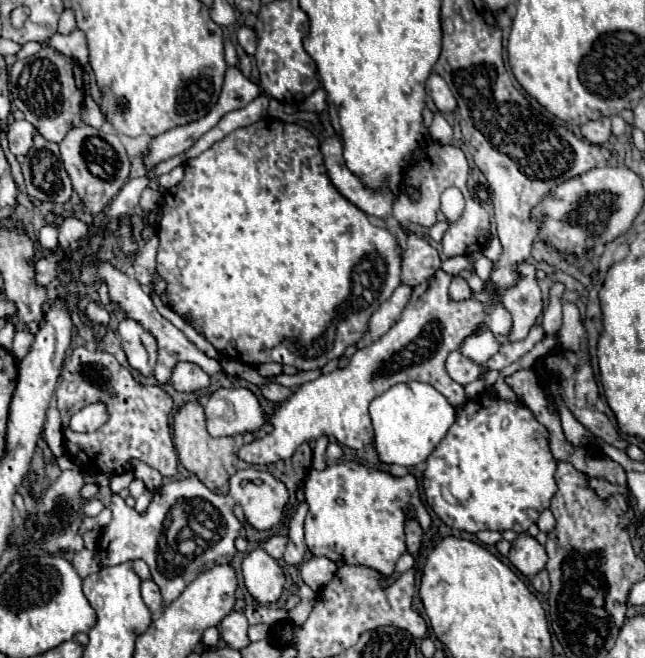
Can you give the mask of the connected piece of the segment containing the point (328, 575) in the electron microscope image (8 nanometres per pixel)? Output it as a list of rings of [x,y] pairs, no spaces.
[[[312,555],[300,565],[300,575],[302,575],[304,583],[318,593],[334,577],[336,569],[338,569],[336,563],[330,561],[328,557]]]

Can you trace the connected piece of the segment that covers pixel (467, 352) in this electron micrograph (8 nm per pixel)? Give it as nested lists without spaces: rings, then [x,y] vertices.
[[[480,325],[460,345],[460,353],[478,365],[484,365],[498,349],[500,349],[500,343],[494,339],[488,325]]]

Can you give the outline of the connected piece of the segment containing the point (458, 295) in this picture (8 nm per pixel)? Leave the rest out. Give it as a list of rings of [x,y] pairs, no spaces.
[[[456,275],[452,285],[450,285],[450,299],[452,301],[464,301],[464,299],[470,299],[472,297],[472,289],[468,287],[466,279],[462,275]]]

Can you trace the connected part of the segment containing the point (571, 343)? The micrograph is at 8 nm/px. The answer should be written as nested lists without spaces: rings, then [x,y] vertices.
[[[570,301],[564,303],[564,323],[562,323],[560,331],[558,331],[560,347],[578,351],[580,345],[582,345],[584,335],[586,335],[586,331],[584,331],[580,311],[578,311],[576,303],[570,303]]]

